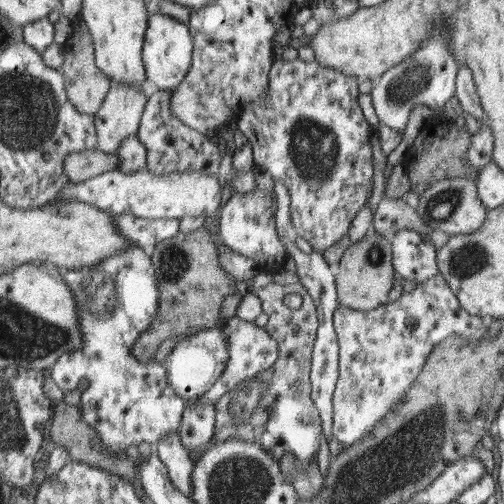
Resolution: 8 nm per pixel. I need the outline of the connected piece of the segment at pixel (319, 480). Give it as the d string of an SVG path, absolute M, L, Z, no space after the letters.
M283 457L279 463L281 464L281 472L286 480L294 486L299 500L312 500L320 492L324 478L318 468L318 460L312 460L306 468L293 463L287 457Z

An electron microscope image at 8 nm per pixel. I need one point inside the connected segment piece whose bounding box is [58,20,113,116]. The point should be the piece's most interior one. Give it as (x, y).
(87, 86)

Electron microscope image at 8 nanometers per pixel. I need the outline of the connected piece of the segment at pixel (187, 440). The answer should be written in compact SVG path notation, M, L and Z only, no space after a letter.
M200 398L187 401L179 431L180 442L193 458L212 442L215 434L215 404L202 404Z

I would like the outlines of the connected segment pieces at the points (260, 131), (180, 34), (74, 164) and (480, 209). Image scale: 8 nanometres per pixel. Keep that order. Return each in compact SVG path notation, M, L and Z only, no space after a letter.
M277 56L268 76L268 92L264 100L246 106L237 120L239 128L248 140L255 166L268 170L273 180L286 186L290 194L291 230L296 238L304 238L318 254L329 251L348 235L354 217L374 190L374 166L372 162L372 127L363 115L358 102L358 76L346 75L334 67L296 59L293 62Z
M152 14L147 31L147 40L143 43L143 63L146 65L146 78L155 90L171 90L179 86L192 66L192 36L189 26L168 14Z
M94 148L68 154L64 172L70 181L77 183L114 170L118 165L120 165L119 154L104 154Z
M448 178L430 184L419 197L416 214L428 227L450 236L468 235L483 227L487 214L480 200L475 180L468 178Z

